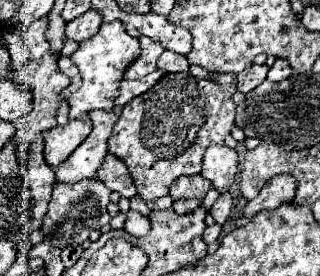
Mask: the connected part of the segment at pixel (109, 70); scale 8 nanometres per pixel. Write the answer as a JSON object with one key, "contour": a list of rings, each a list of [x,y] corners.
{"contour":[[[120,21],[116,23],[104,23],[102,29],[90,37],[84,39],[78,49],[74,51],[74,55],[70,57],[72,63],[80,69],[82,75],[82,87],[70,95],[68,105],[70,105],[70,121],[94,111],[94,109],[102,109],[102,111],[112,111],[114,109],[114,101],[118,97],[120,91],[120,81],[124,79],[126,69],[138,59],[140,53],[140,45],[138,39],[130,37],[124,29],[124,25]]]}

